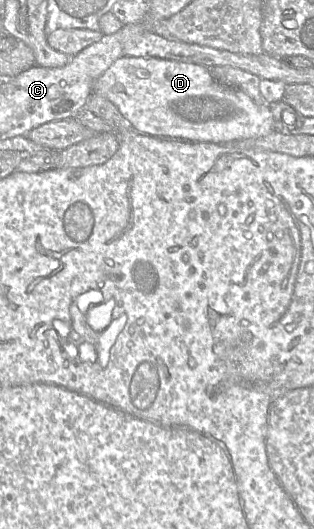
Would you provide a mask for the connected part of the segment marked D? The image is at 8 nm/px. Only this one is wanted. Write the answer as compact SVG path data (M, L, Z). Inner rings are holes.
M122 56L93 84L92 94L106 98L140 133L193 142L233 143L263 137L274 129L271 106L256 104L239 89L225 86L205 66L152 57Z

